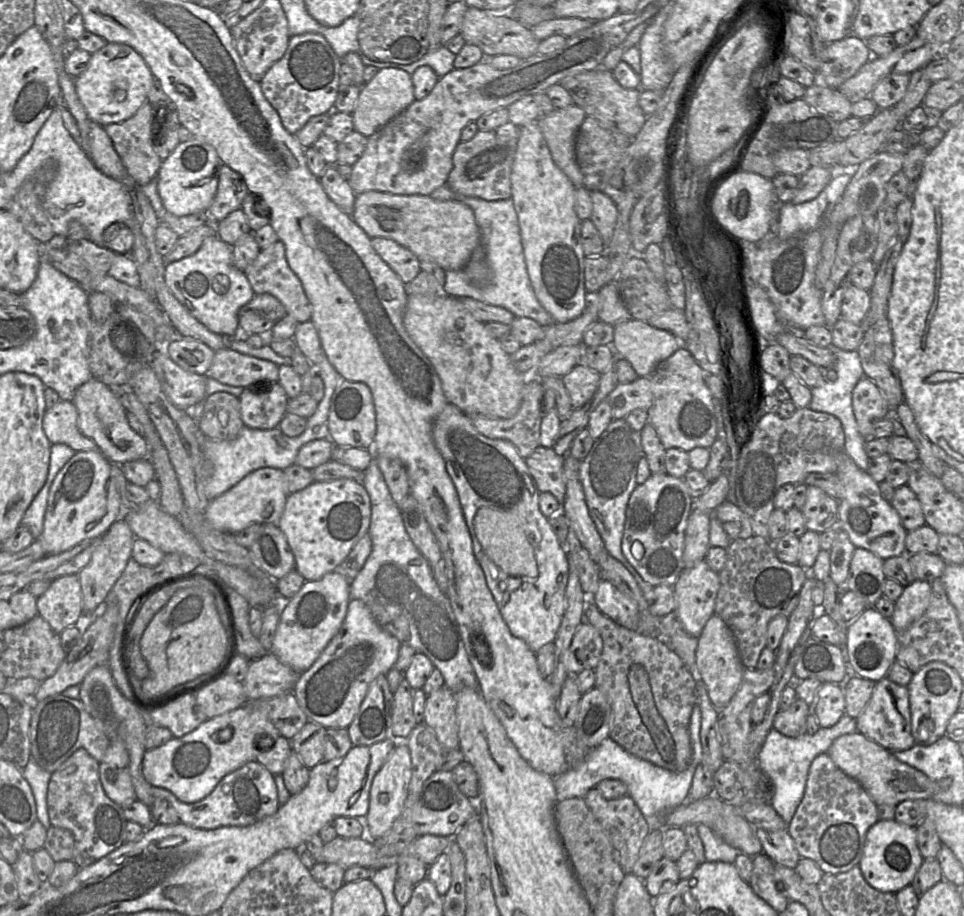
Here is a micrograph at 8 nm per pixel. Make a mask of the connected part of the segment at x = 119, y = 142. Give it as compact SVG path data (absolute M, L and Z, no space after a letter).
M146 101L129 119L104 126L114 150L126 168L127 177L138 186L146 185L156 179L162 163L162 159L154 152L151 144L150 121L151 104Z

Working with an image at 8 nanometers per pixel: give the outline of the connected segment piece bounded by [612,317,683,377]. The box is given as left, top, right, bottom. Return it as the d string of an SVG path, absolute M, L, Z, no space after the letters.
M630 318L614 326L612 348L616 357L626 359L639 377L648 377L659 363L682 347L682 343L670 332L651 326L647 321Z

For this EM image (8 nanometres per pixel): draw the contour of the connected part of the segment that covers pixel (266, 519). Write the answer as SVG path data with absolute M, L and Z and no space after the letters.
M263 467L249 473L230 490L210 501L205 519L213 529L230 534L236 534L255 523L278 525L287 496L284 470Z

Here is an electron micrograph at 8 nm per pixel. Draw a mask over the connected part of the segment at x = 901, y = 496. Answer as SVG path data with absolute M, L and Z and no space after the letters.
M907 484L895 489L891 506L897 512L907 532L925 525L921 504Z

